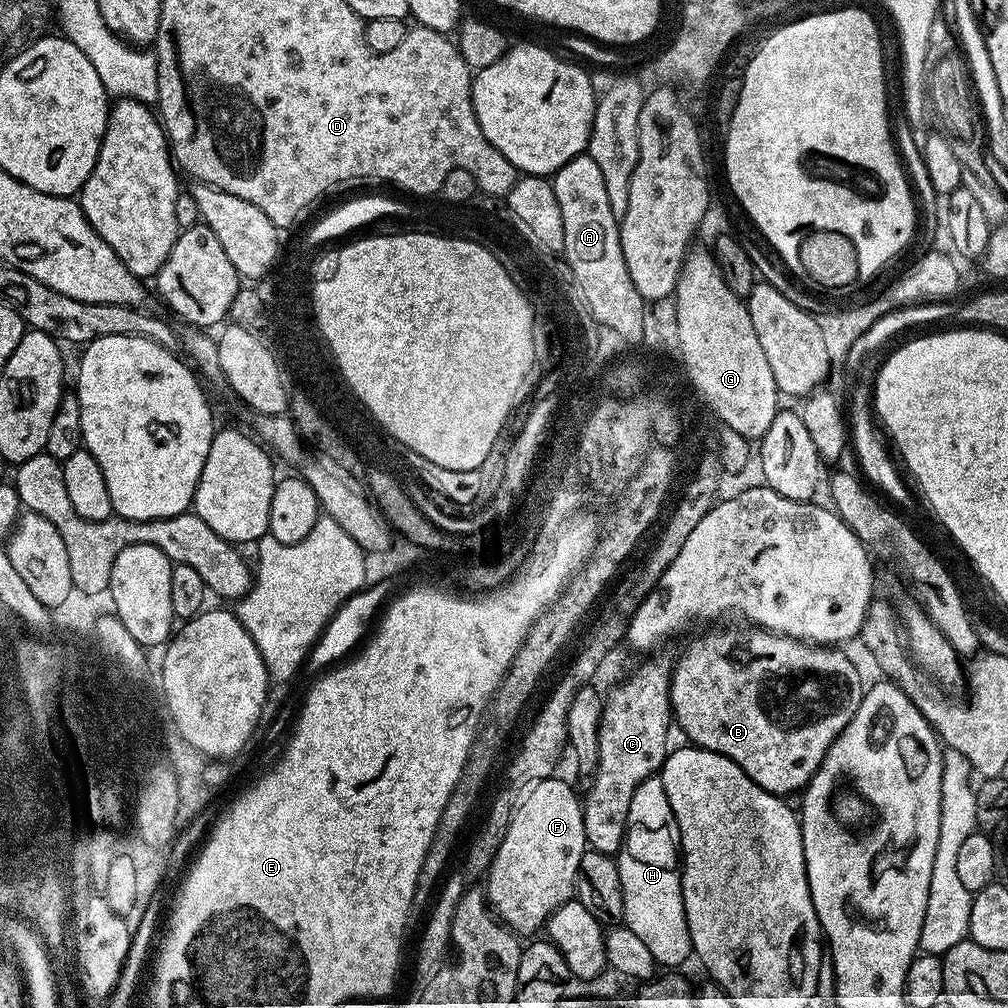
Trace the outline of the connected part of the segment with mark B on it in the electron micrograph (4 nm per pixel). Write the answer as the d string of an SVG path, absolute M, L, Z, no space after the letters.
M743 627L724 628L721 632L712 632L709 636L702 637L697 644L690 645L680 658L678 656L672 670L670 695L674 724L692 739L689 741L695 747L705 748L730 758L753 782L762 786L762 790L773 792L775 796L784 798L789 795L787 792L799 793L807 786L808 779L818 770L826 750L830 750L830 746L836 741L838 734L842 734L842 730L850 722L850 718L854 718L854 714L864 697L866 684L860 681L860 672L856 669L855 662L839 647L805 644L802 640L780 636L777 632L767 632L764 628Z

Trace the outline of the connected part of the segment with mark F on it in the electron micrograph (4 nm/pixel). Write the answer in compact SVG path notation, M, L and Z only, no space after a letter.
M556 779L540 780L527 789L526 795L516 806L505 838L486 873L486 895L492 911L505 928L511 928L517 934L536 932L539 928L541 931L554 910L558 910L558 906L562 906L567 900L573 899L582 854L586 851L588 839L584 833L581 797L576 797L575 790L566 781Z

